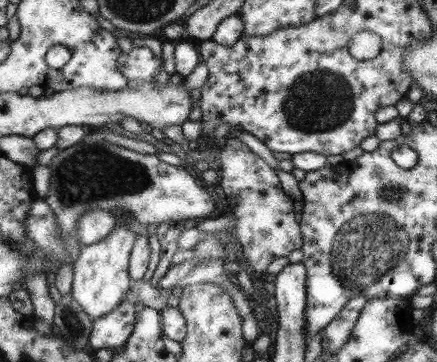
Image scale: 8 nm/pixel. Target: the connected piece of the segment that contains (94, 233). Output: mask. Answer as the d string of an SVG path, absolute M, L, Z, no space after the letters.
M92 209L76 221L78 236L83 246L103 241L114 227L115 219L104 209Z

